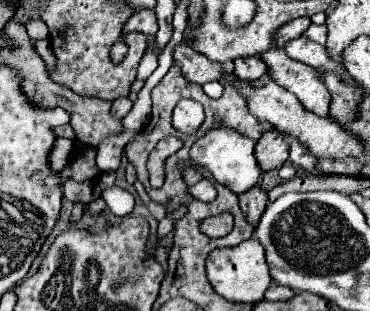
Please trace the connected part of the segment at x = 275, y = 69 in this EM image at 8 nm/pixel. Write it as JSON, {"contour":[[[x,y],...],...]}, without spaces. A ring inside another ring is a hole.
{"contour":[[[281,48],[263,52],[259,54],[259,58],[267,64],[269,78],[293,92],[309,112],[317,116],[329,116],[331,96],[325,84],[317,78],[315,68],[291,60]]]}

